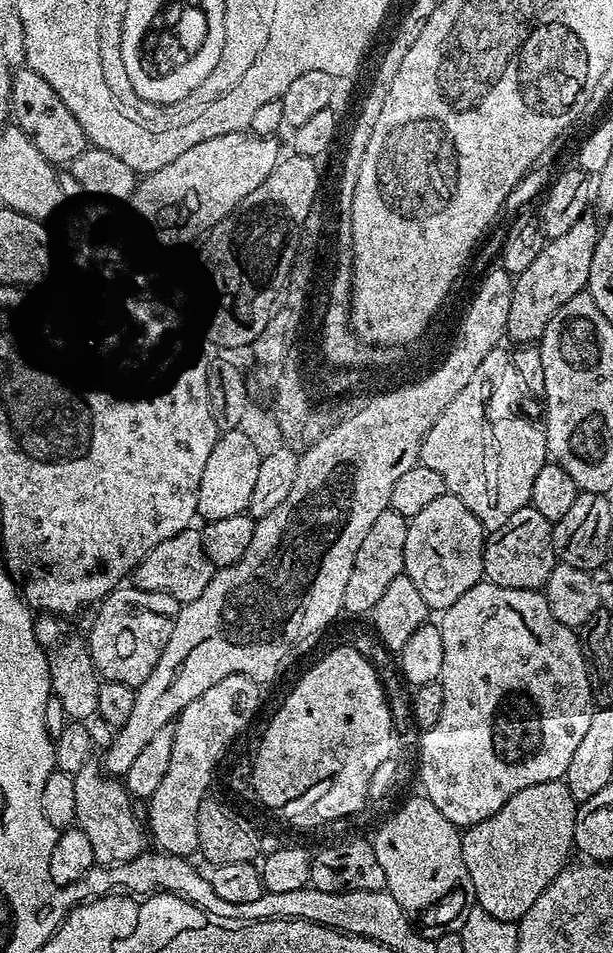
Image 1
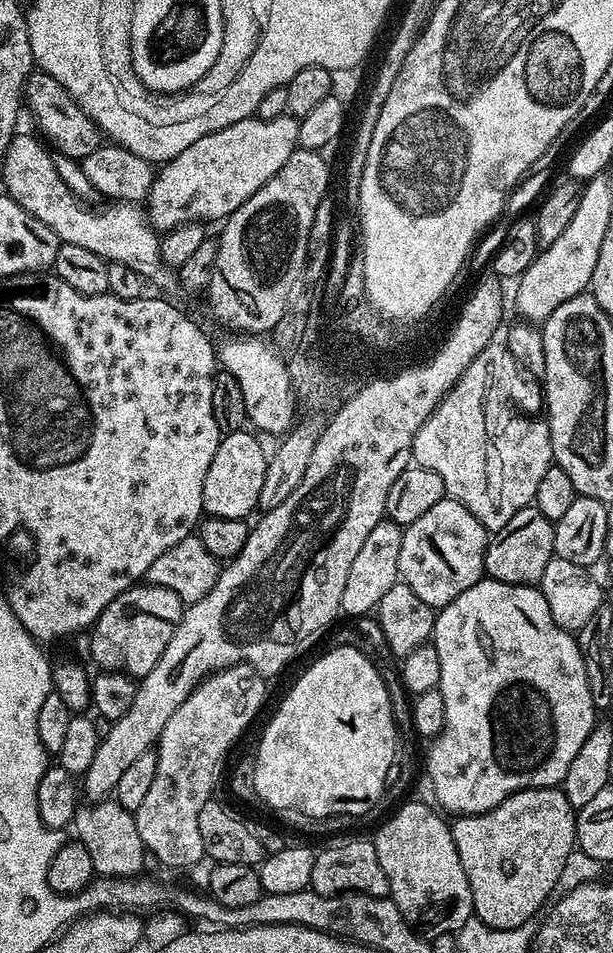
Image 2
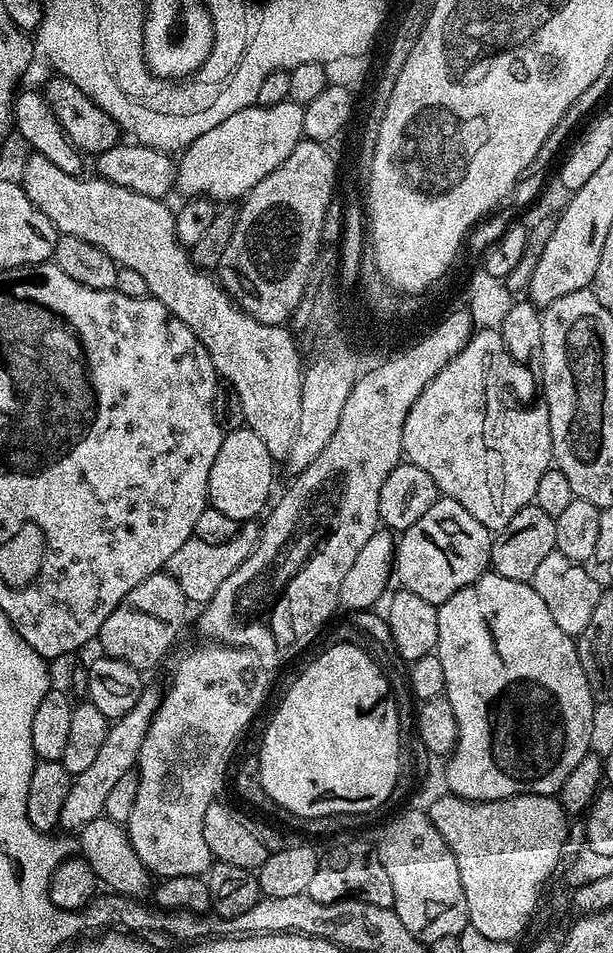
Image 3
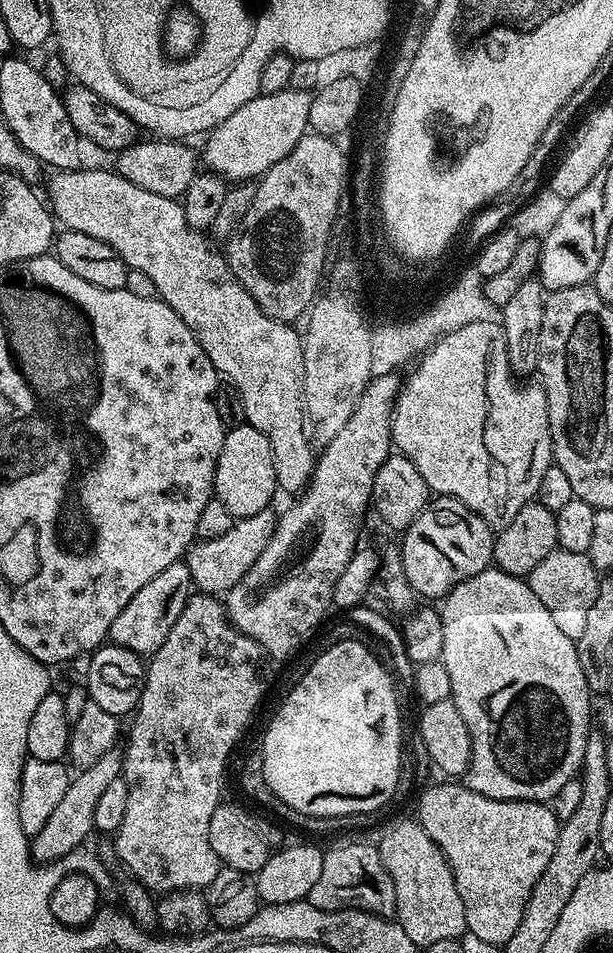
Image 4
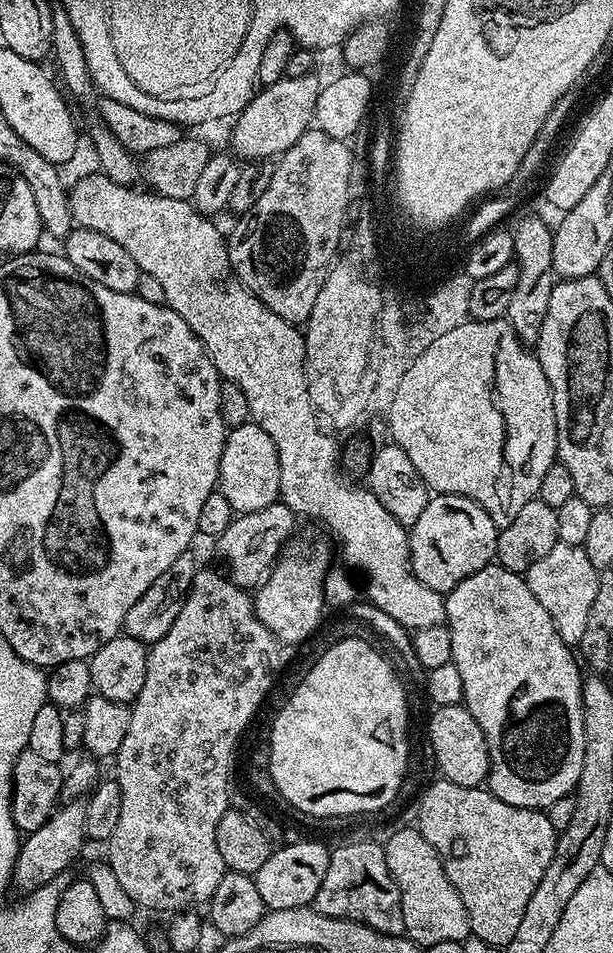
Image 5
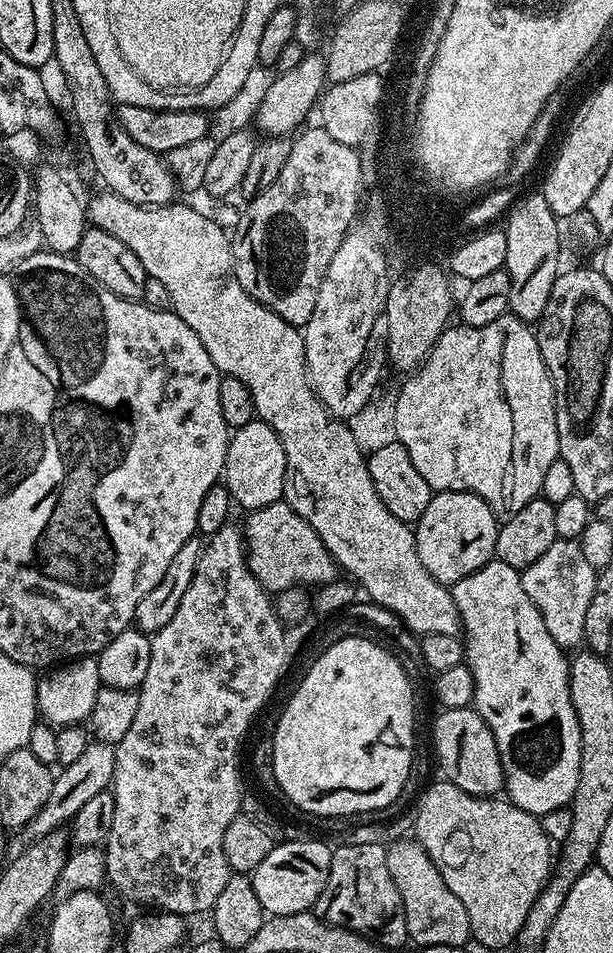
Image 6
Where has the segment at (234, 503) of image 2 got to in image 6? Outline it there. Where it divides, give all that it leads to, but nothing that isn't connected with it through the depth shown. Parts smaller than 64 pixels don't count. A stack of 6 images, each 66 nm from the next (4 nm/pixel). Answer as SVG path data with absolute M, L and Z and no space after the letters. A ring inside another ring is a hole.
M251 420L231 433L222 483L239 507L241 504L244 510L255 510L283 500L285 482L286 450L282 450L282 438L265 420Z

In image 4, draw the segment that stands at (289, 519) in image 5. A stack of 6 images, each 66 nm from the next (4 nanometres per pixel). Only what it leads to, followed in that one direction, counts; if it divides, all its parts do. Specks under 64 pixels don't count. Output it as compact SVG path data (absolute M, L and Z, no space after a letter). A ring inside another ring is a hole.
M269 507L258 514L233 519L230 530L226 530L222 538L210 538L193 543L186 553L186 563L193 585L204 594L227 593L229 588L245 576L250 566L258 562L258 554L266 550L266 542L270 542L274 534L277 519L277 513Z

